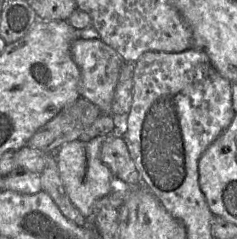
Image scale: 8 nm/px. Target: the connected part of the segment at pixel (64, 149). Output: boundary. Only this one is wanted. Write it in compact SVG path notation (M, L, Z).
M98 136L86 142L76 139L64 143L55 152L58 172L68 197L86 219L94 216L96 202L114 190L117 182L101 160L100 150L105 139L106 136Z

